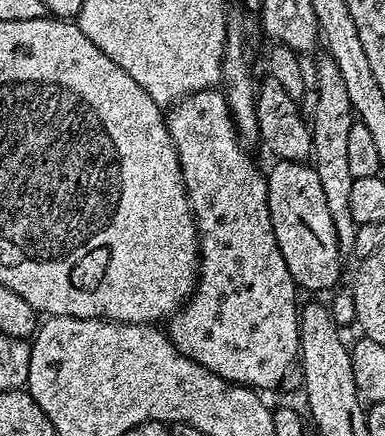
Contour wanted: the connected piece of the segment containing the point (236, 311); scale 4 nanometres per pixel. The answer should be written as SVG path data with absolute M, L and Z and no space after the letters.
M209 89L207 91L195 91L176 103L171 104L167 112L168 132L176 146L178 161L182 169L182 181L188 194L188 200L192 206L192 215L196 218L196 237L198 240L198 278L194 284L194 290L188 296L180 310L175 311L166 323L168 340L190 361L200 363L210 373L222 377L227 383L247 385L253 389L260 387L276 387L288 375L288 370L293 370L300 353L300 312L296 294L298 288L294 277L290 277L290 269L286 269L286 257L282 257L282 249L278 249L278 241L274 237L274 229L270 221L270 209L268 208L268 181L265 172L248 156L249 148L241 142L236 133L235 123L232 120L230 109L227 107L227 99L223 90Z

